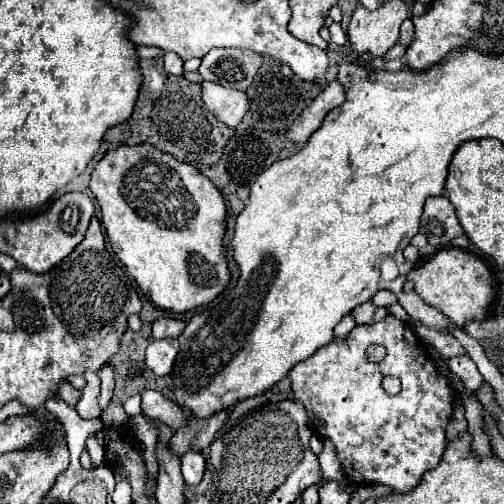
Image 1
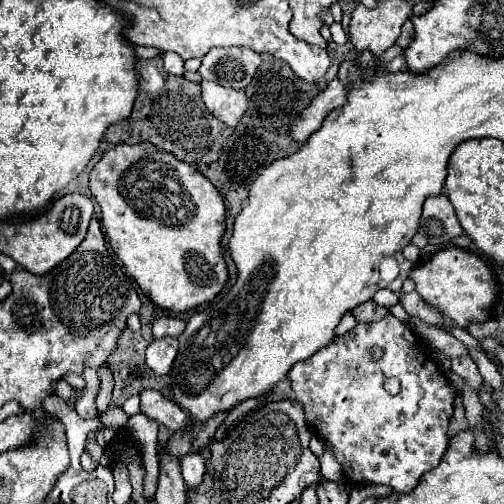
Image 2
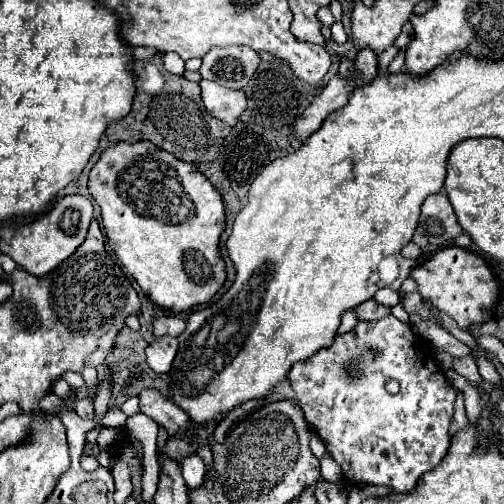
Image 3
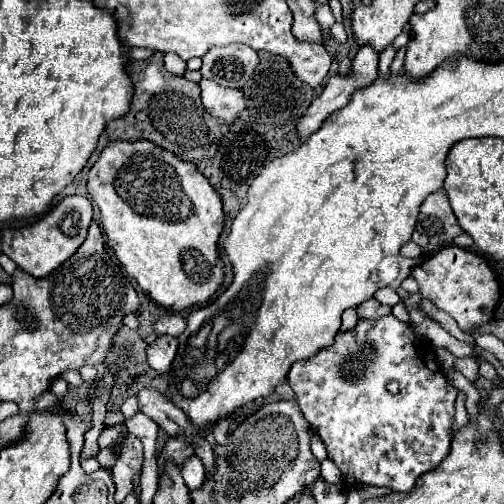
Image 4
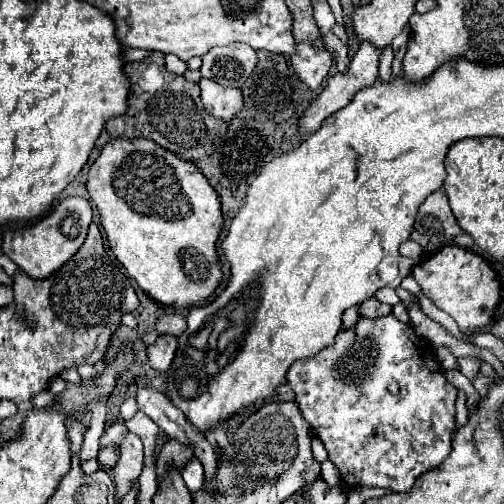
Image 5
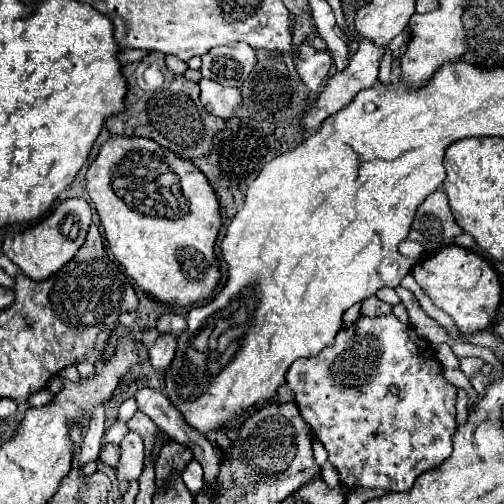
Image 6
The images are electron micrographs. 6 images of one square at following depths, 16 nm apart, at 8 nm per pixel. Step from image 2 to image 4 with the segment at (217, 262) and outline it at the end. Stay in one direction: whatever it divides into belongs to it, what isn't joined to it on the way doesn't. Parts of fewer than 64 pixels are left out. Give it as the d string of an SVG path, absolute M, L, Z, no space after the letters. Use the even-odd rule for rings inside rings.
M114 140L110 142L100 158L96 160L96 164L90 168L88 172L88 192L92 196L92 200L98 204L100 208L100 218L102 218L102 228L106 232L106 238L108 238L108 246L112 248L112 252L116 254L116 258L122 262L122 266L126 268L126 272L138 282L138 286L142 288L144 294L148 294L156 304L160 306L166 306L166 308L174 308L174 310L184 310L184 308L190 308L194 304L202 304L206 302L222 284L222 278L224 278L224 272L222 272L222 260L218 258L218 238L220 238L220 232L224 228L224 212L222 212L222 202L220 202L220 196L218 192L208 184L208 178L204 174L198 172L198 168L192 164L192 162L184 162L180 160L176 154L152 144L150 140L134 140L134 142L128 142L128 140Z

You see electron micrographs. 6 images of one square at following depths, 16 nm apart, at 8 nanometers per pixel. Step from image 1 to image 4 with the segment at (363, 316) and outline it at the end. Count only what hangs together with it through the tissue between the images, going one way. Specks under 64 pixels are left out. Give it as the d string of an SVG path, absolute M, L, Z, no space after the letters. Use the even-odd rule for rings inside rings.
M370 298L370 300L366 300L366 302L362 302L358 306L358 316L360 318L370 318L370 320L388 316L390 312L392 312L392 308L386 306L386 304L380 304L376 298Z

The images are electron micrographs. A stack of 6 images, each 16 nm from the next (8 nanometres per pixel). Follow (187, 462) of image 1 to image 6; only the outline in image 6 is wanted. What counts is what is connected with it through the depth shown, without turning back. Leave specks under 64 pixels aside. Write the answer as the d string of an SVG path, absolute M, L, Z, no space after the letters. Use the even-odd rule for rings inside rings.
M192 460L192 462L186 466L186 470L182 472L182 480L184 480L184 484L188 486L188 490L190 490L194 496L202 492L202 488L204 488L204 476L202 476L202 468L200 468L200 464L198 464L196 460Z

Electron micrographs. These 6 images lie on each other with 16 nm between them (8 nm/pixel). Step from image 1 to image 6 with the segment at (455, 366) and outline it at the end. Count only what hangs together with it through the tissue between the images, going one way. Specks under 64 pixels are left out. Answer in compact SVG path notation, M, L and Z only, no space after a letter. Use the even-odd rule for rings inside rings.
M462 358L460 360L460 370L466 376L474 376L482 366L484 366L484 360L482 358Z

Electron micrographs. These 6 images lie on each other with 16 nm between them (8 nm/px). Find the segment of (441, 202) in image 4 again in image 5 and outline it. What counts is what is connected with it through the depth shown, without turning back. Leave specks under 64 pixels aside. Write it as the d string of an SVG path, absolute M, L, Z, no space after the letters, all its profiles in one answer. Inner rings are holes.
M436 190L430 194L416 214L414 230L428 238L434 246L444 246L452 242L452 238L462 234L462 228L456 224L454 214L448 204L448 196L444 190Z

